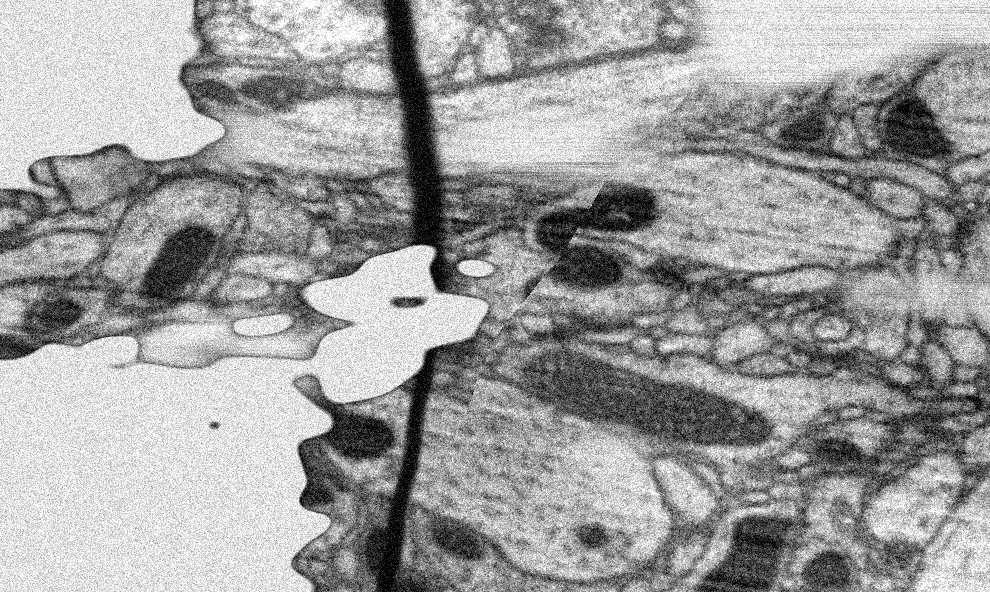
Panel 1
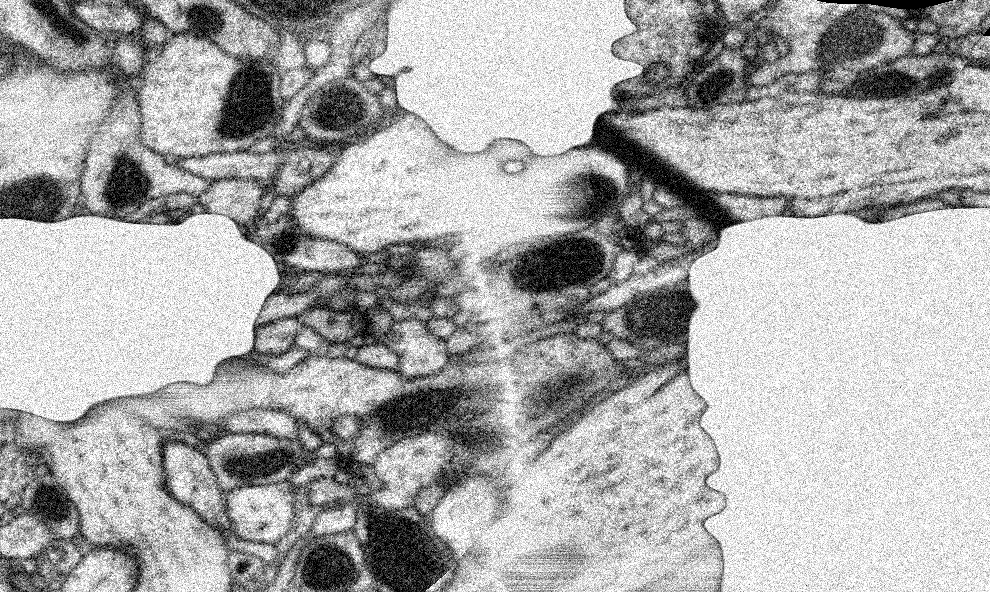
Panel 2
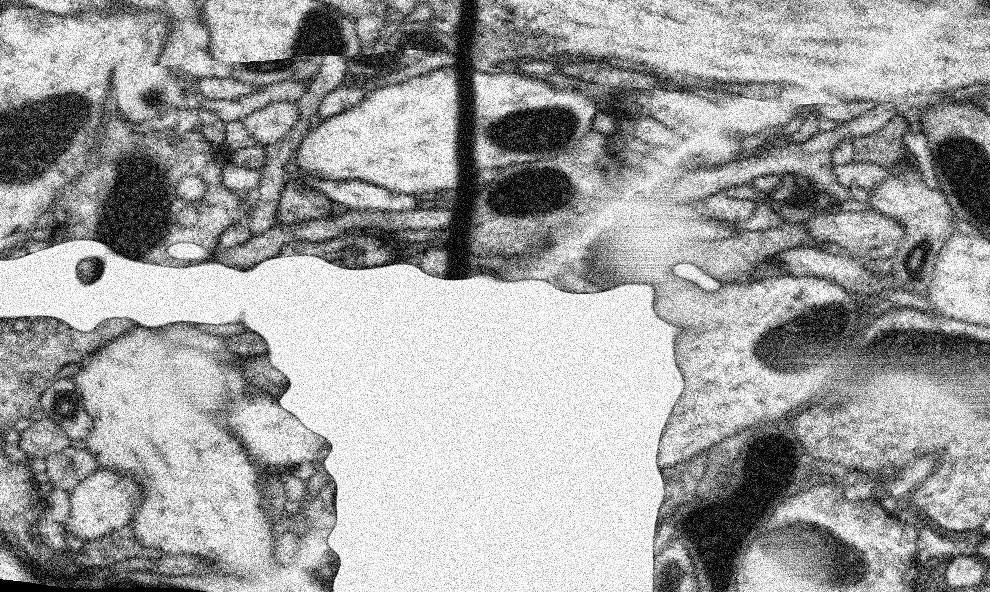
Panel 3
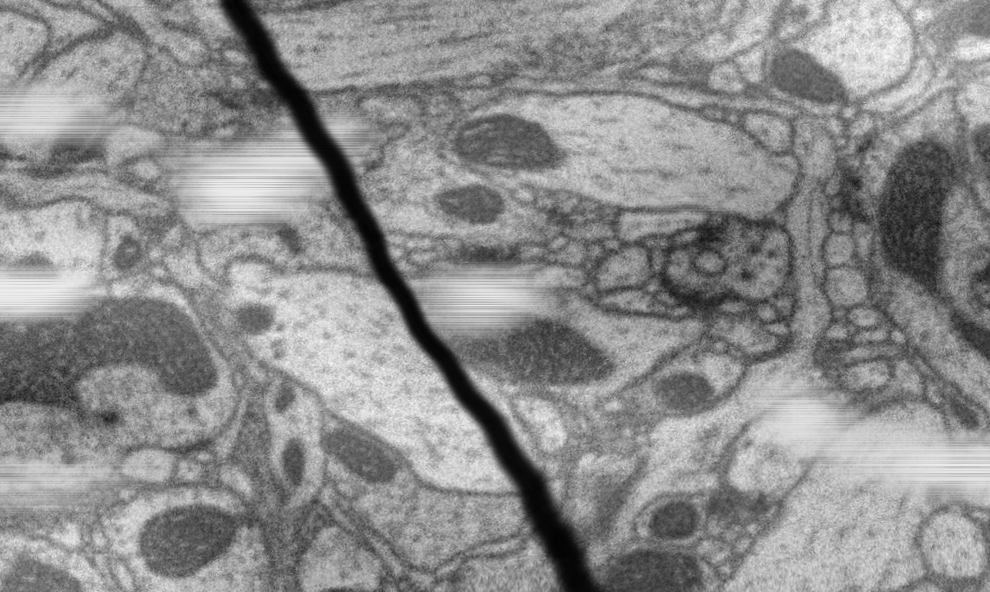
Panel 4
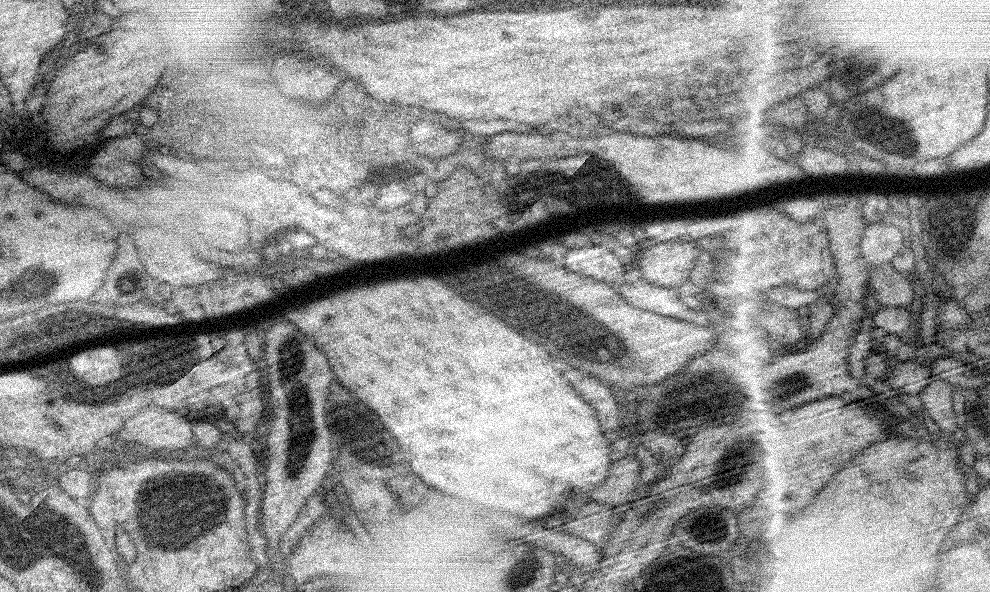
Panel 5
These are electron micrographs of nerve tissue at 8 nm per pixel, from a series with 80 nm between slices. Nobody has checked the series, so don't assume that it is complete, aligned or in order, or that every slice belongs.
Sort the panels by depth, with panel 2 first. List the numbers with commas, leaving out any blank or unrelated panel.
2, 3, 1, 4, 5

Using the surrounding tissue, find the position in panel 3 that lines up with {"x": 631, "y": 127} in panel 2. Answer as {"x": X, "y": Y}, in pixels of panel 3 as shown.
{"x": 711, "y": 13}

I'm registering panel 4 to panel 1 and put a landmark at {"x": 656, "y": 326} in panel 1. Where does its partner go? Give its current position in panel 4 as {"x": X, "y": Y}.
{"x": 541, "y": 259}

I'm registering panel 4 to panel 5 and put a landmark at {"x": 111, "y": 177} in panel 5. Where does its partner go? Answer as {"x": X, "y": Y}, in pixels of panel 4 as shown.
{"x": 102, "y": 166}

